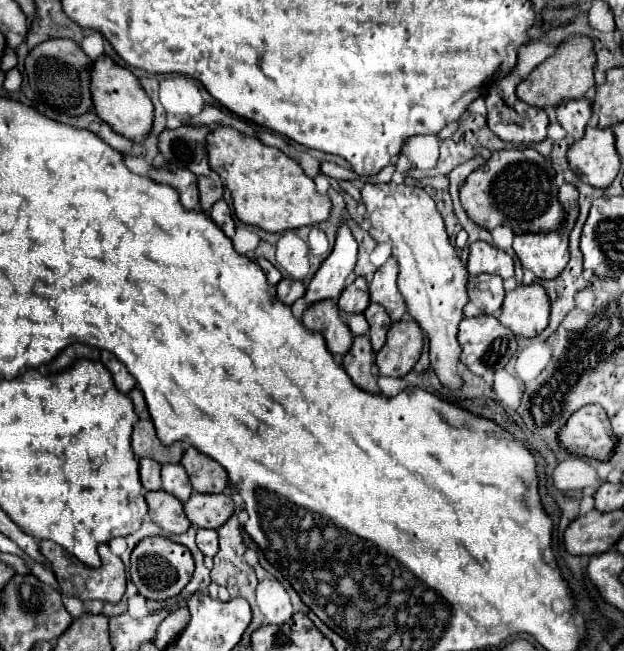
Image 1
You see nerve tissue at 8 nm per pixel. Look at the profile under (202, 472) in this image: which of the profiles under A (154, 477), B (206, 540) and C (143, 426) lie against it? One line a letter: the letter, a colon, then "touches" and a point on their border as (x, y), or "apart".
A: apart
B: apart
C: touches (182, 454)

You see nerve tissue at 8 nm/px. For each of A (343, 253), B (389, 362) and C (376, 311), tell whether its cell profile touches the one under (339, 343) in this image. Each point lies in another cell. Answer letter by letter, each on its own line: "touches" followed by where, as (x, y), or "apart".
A: touches (322, 299)
B: apart
C: apart

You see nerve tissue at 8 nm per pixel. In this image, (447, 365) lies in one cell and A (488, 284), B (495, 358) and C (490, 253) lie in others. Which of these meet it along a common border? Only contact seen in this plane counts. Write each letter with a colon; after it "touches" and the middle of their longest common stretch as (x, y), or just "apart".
A: touches (467, 294)
B: touches (457, 333)
C: touches (466, 267)

